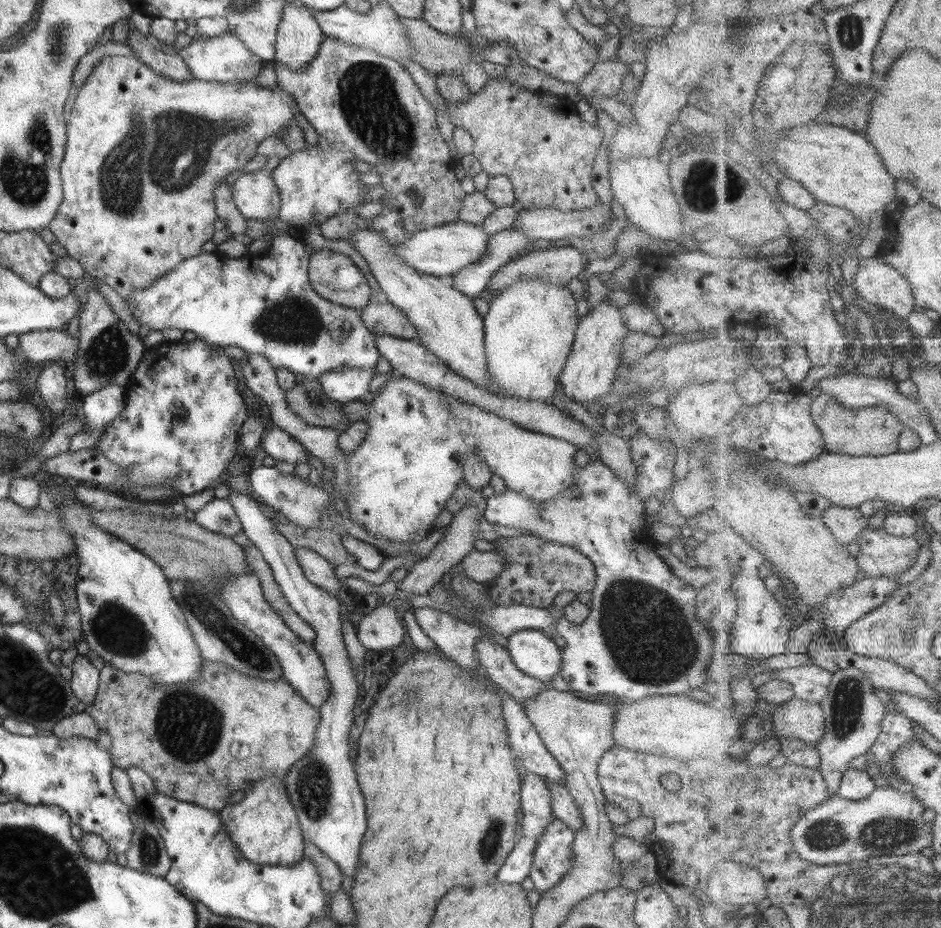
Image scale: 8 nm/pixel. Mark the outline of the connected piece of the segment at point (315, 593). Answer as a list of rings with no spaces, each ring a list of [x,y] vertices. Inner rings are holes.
[[[231,489],[227,495],[229,506],[233,507],[241,521],[242,532],[261,552],[263,560],[272,570],[275,584],[282,592],[285,602],[314,630],[312,649],[318,654],[324,666],[330,688],[329,698],[325,699],[323,706],[317,709],[321,718],[315,728],[315,744],[312,744],[303,758],[293,762],[283,778],[283,783],[294,806],[304,841],[316,846],[337,865],[340,872],[353,878],[357,868],[361,838],[365,832],[366,806],[356,781],[353,764],[349,760],[347,735],[354,722],[353,707],[357,700],[359,684],[354,679],[354,670],[343,642],[339,601],[304,577],[296,561],[294,547],[277,532],[275,524],[261,513],[257,502],[253,499],[248,494],[241,494]]]

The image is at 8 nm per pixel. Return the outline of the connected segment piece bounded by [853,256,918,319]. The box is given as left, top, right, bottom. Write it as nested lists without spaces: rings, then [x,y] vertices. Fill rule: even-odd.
[[[879,256],[859,260],[856,294],[906,319],[918,309],[911,284],[890,263]]]

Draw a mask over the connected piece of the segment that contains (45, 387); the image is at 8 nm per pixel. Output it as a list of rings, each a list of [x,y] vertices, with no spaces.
[[[45,362],[36,388],[51,414],[61,414],[65,410],[65,382],[67,380],[62,369],[55,362]]]

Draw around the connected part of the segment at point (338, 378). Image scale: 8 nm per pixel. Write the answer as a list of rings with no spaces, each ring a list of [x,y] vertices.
[[[357,368],[335,369],[320,374],[316,379],[322,391],[341,404],[360,399],[369,392],[369,382],[377,372]]]

